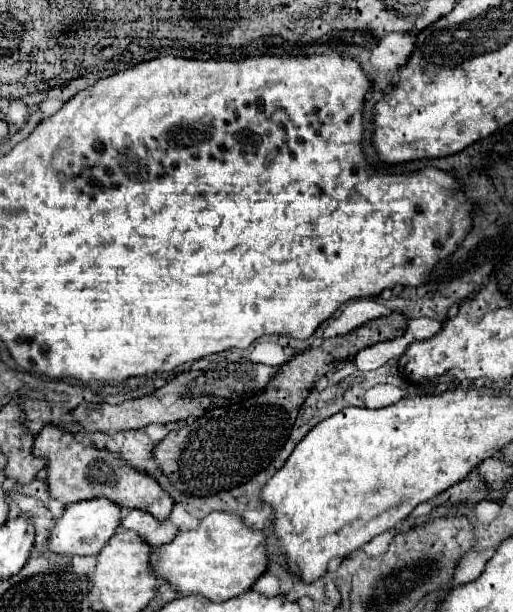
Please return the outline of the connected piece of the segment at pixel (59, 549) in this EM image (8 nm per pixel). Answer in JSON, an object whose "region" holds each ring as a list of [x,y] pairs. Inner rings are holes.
{"region":[[[104,497],[72,503],[50,531],[50,549],[54,553],[66,555],[96,555],[100,553],[100,547],[104,547],[104,543],[108,543],[120,527],[120,515],[122,507]]]}

